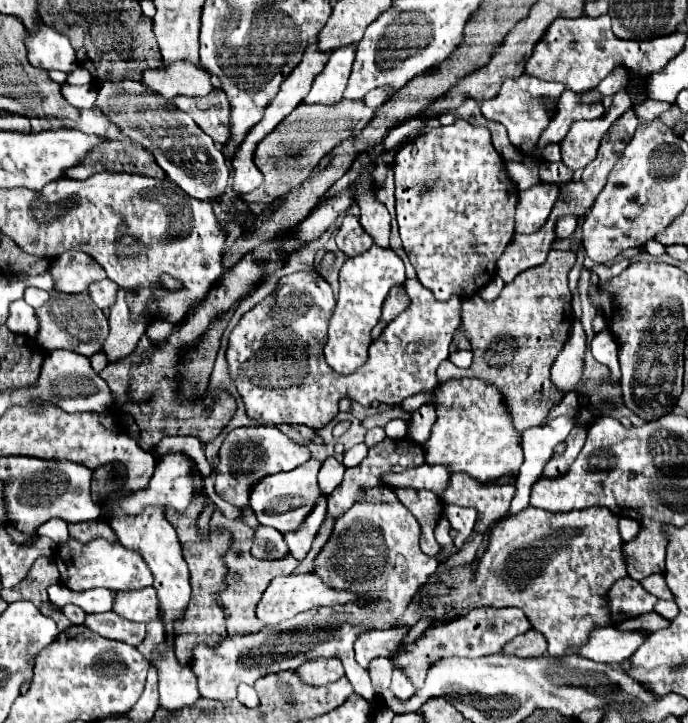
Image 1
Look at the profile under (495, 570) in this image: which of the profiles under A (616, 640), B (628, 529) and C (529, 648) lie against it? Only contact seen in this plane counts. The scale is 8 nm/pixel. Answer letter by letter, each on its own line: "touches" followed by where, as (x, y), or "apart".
A: touches (586, 636)
B: touches (619, 531)
C: touches (543, 636)

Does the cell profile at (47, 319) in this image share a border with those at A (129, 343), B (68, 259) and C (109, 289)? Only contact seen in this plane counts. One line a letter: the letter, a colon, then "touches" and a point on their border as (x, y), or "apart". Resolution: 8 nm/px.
A: touches (107, 335)
B: touches (69, 293)
C: touches (92, 302)

